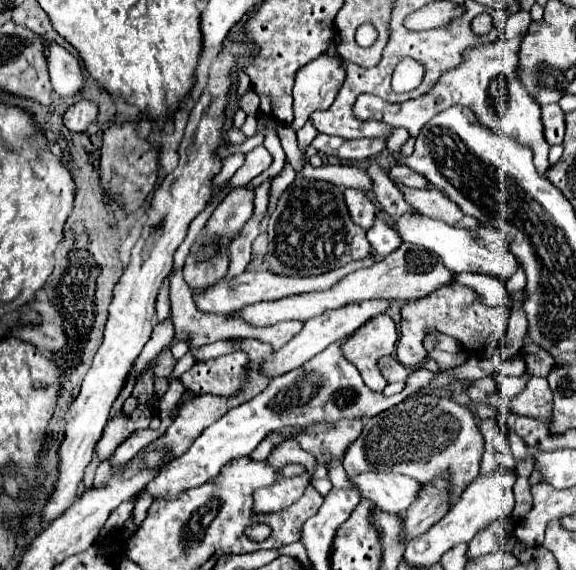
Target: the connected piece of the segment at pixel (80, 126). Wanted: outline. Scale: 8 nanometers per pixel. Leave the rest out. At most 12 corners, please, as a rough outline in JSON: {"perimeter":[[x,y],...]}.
{"perimeter":[[78,100],[64,112],[64,126],[86,132],[98,116],[96,102]]}

